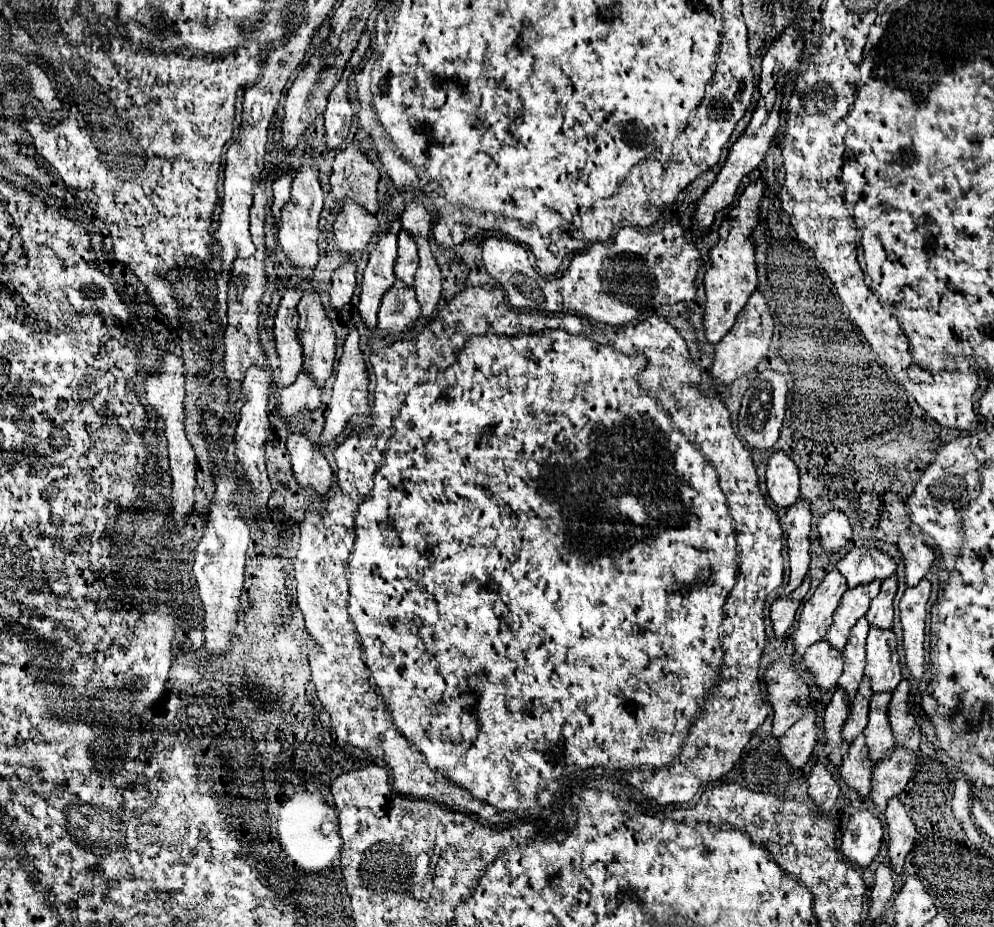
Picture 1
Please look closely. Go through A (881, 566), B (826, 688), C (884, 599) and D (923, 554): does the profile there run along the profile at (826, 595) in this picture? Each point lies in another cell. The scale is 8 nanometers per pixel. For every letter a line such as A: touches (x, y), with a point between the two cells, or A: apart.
A: touches (843, 577)
B: touches (808, 647)
C: apart
D: apart

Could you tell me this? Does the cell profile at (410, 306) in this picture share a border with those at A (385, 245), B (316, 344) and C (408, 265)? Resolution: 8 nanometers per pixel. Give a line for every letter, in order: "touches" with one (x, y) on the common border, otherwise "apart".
A: touches (381, 302)
B: apart
C: touches (403, 283)

